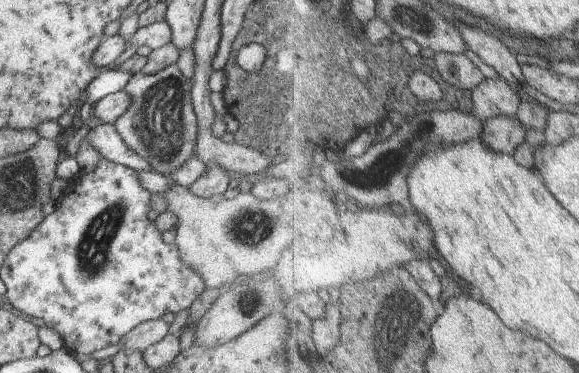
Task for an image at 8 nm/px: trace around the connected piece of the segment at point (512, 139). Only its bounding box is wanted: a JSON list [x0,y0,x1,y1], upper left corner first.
[481,116,527,154]

